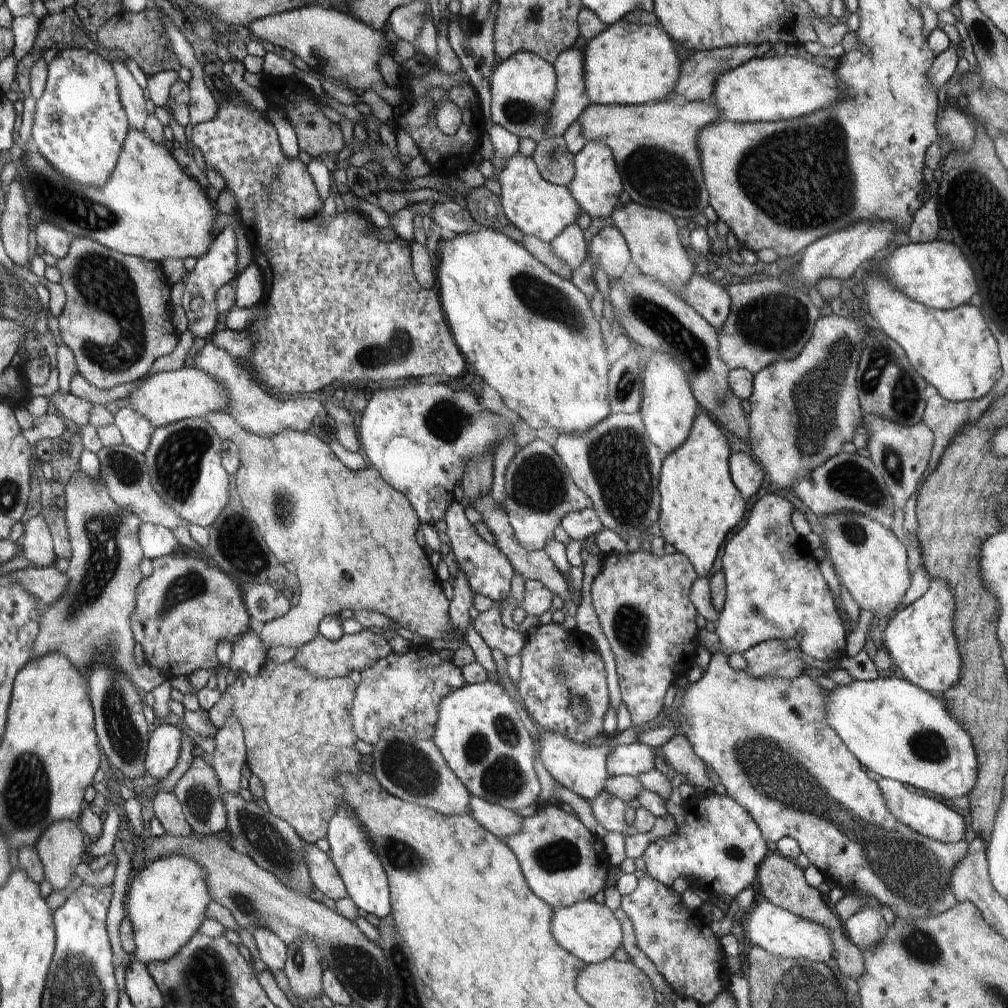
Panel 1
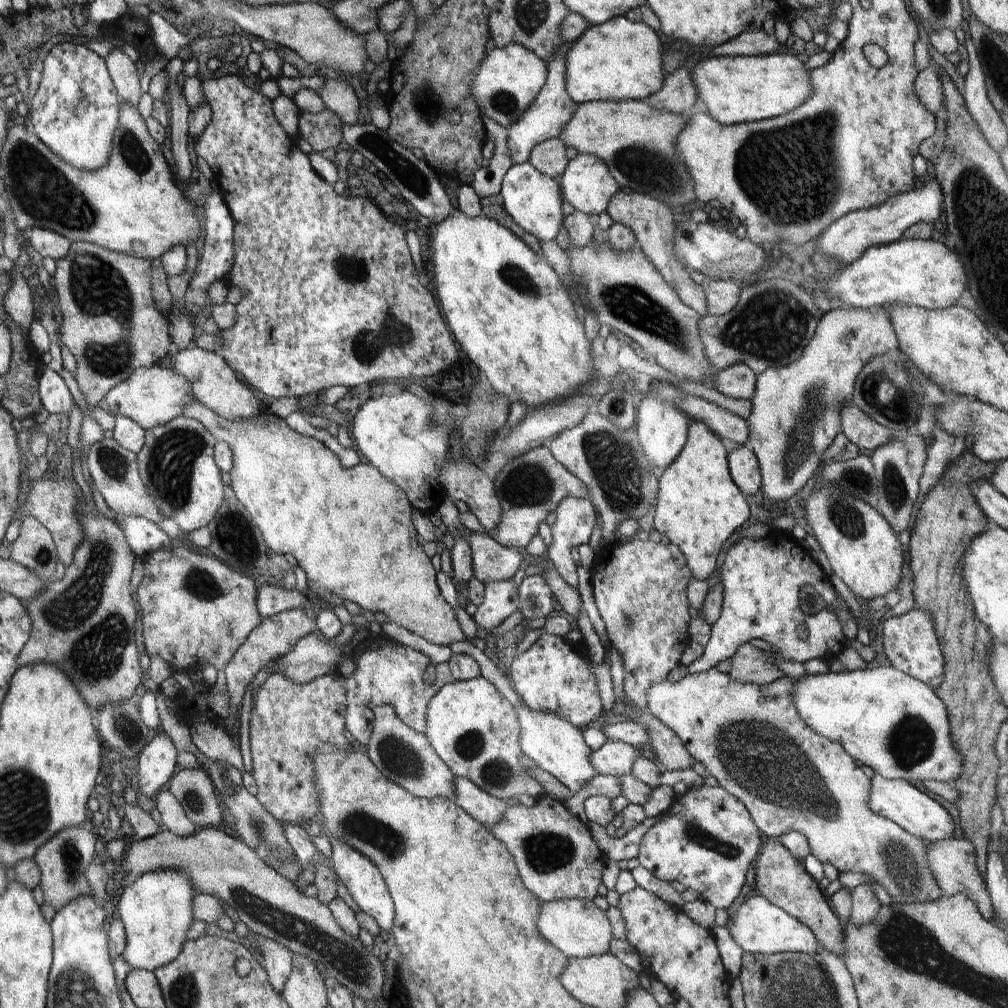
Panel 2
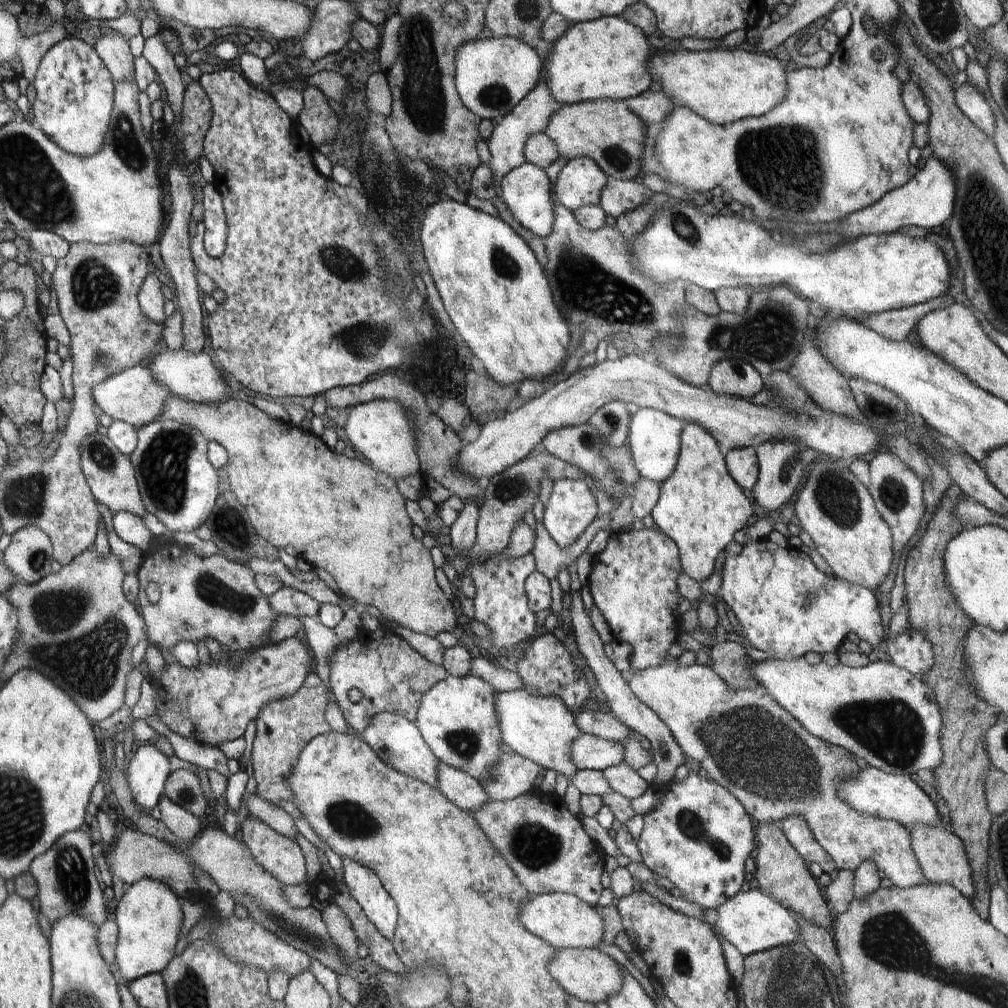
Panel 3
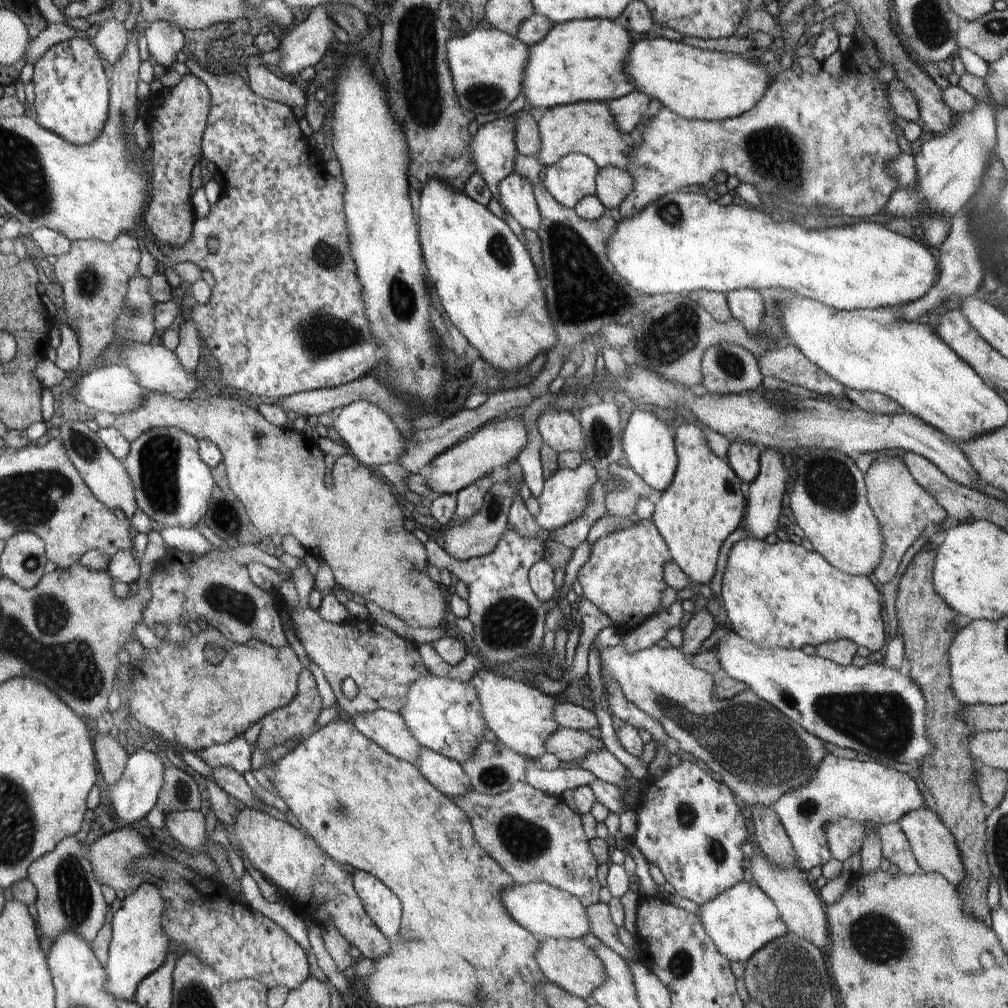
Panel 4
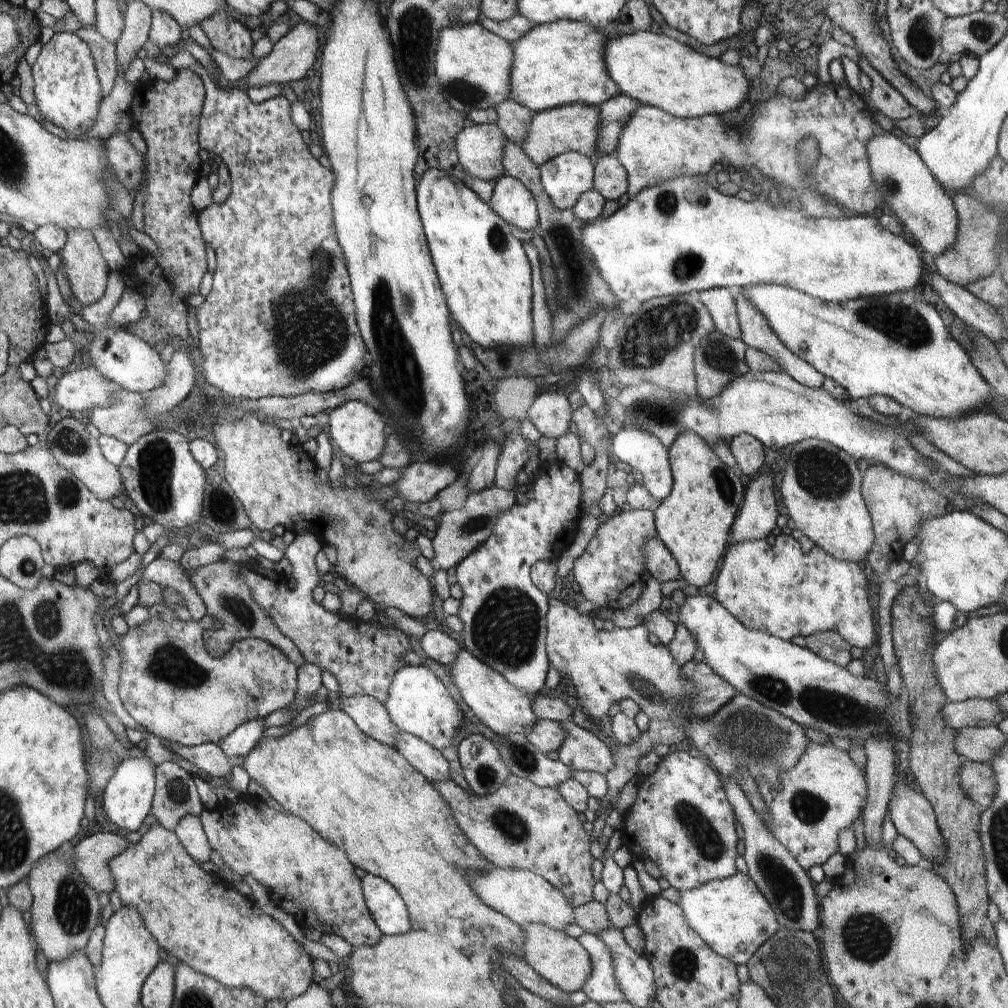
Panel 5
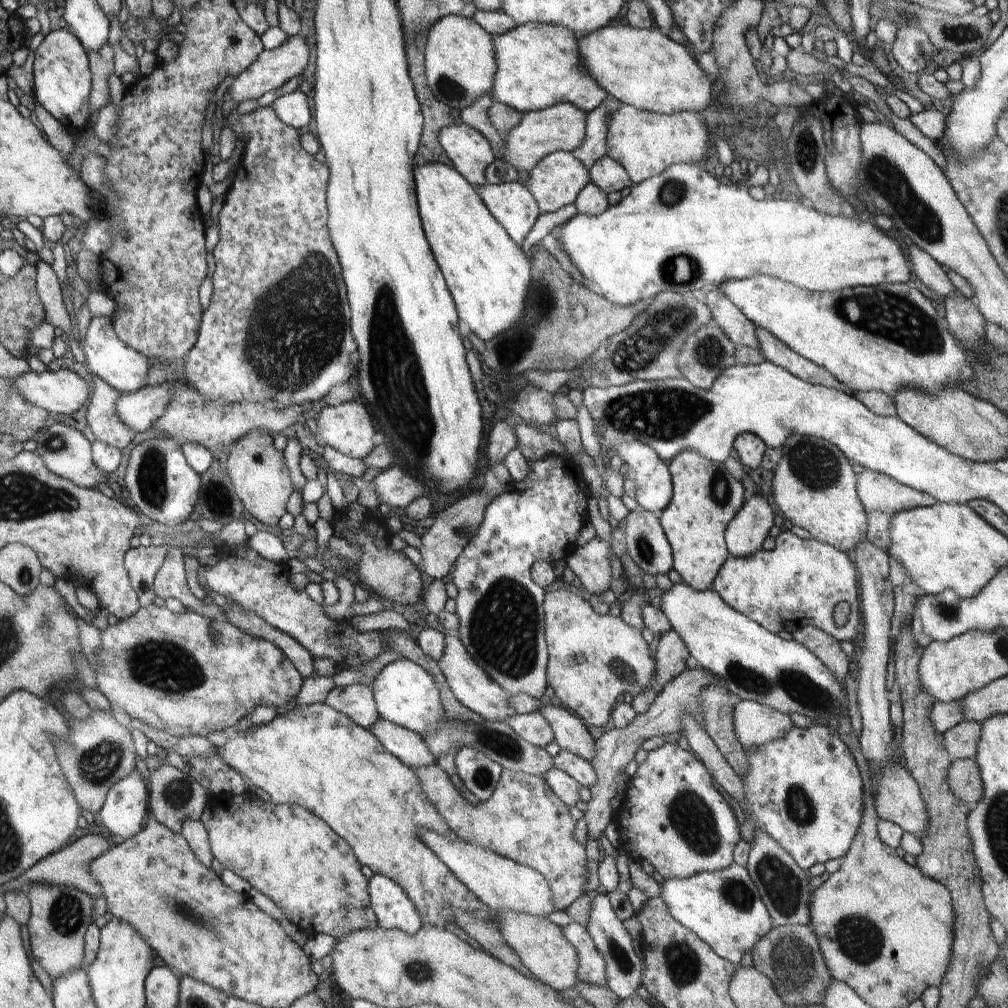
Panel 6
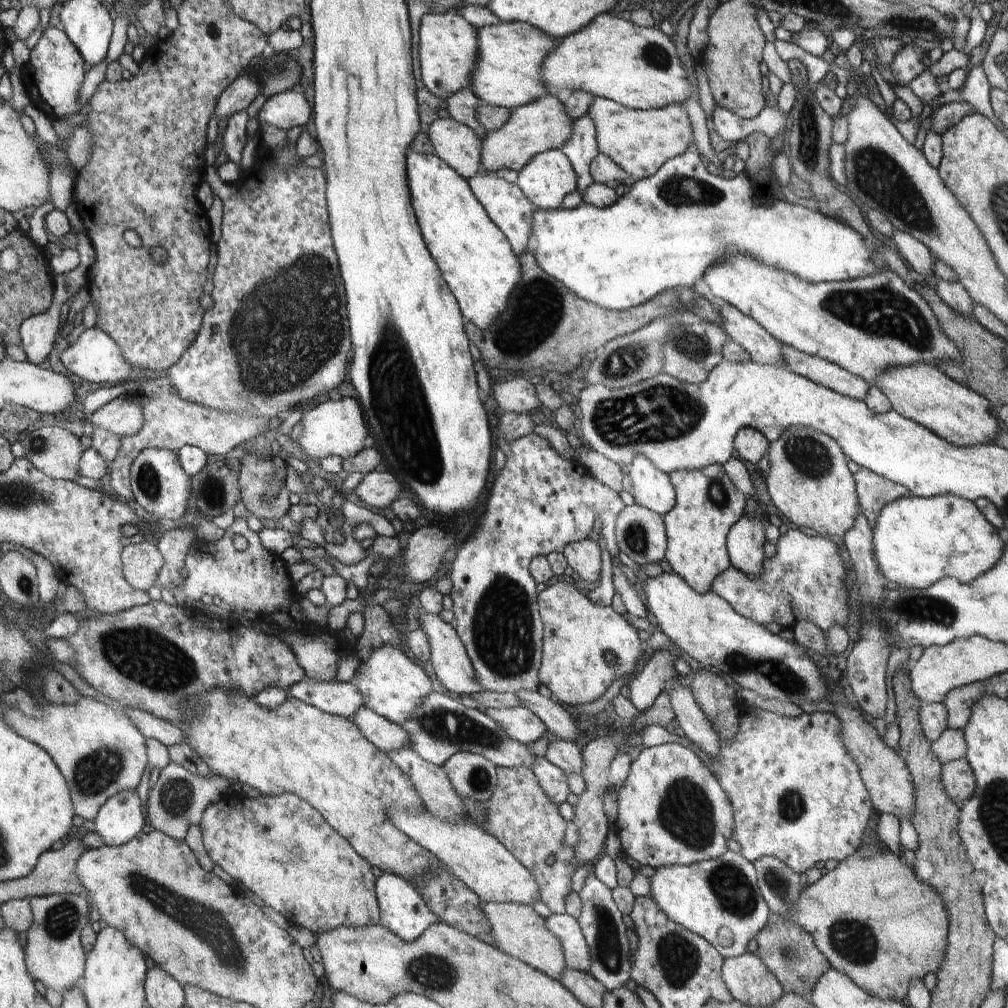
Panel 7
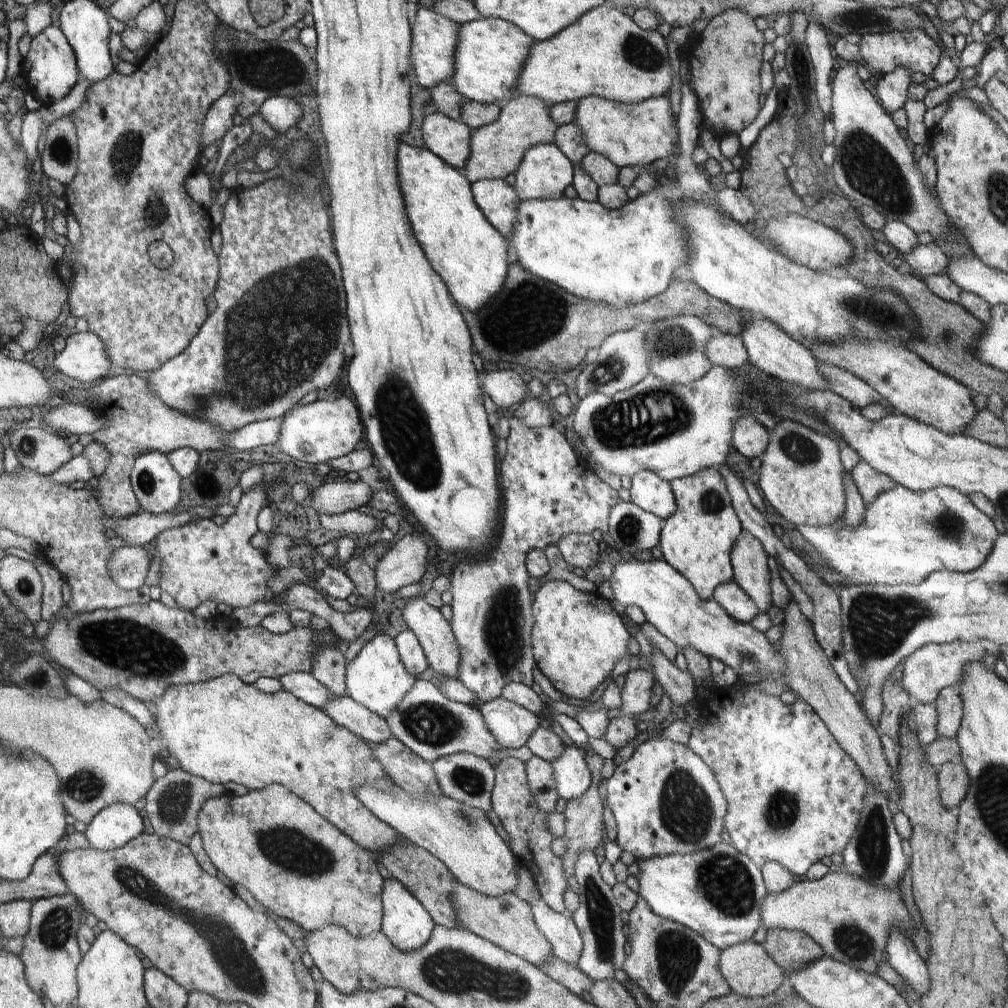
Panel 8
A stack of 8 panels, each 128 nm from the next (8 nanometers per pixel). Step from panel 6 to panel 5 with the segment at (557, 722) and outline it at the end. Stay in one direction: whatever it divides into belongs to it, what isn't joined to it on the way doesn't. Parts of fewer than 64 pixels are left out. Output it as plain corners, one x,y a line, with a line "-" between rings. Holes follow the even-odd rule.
574,721
562,722
566,738
558,750
559,761
574,770
595,772
604,776
614,766
612,752
592,732
580,728

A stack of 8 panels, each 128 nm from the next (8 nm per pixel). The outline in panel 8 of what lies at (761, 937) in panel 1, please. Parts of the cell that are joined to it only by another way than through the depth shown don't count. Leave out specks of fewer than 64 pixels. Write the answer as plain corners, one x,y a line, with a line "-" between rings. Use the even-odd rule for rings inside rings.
722,841
710,850
696,850
692,854
670,854
670,856
654,856
646,860
636,861
640,872
638,878
638,894
646,900
654,914
684,925
718,947
726,950
736,944
744,944
752,939
754,932
762,926
760,904
766,898
760,867
751,858
738,852
734,845

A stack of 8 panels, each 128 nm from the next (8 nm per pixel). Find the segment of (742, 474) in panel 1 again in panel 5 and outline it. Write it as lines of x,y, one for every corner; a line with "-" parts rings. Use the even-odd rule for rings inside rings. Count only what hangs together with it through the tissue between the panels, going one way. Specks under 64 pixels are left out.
740,433
728,442
730,452
743,474
754,479
765,464
765,446
751,434

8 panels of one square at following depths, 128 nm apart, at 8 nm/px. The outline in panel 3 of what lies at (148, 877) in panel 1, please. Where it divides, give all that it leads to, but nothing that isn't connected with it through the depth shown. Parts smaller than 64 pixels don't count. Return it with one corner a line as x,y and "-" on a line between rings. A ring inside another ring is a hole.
144,878
127,886
116,907
118,944
114,964
115,974
120,974
127,983
142,975
160,973
175,957
176,944
182,934
183,910
180,898
164,882

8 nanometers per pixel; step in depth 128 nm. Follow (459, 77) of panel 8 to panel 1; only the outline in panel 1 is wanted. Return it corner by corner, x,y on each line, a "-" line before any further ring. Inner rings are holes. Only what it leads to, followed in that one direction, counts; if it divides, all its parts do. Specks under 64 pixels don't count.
623,17
587,42
583,52
583,86
594,105
642,105
670,98
679,78
681,61
666,32
656,26
637,24

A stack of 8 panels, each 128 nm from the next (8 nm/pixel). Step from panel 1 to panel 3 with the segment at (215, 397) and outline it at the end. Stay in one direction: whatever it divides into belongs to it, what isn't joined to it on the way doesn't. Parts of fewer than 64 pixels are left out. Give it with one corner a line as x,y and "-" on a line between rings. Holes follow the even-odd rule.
136,365
126,368
108,380
92,386
92,396
94,403
98,405
104,413
111,416
114,421
122,421
132,425
135,429
148,426
151,422
164,412
164,402
171,393
160,386
154,376
150,374
147,365

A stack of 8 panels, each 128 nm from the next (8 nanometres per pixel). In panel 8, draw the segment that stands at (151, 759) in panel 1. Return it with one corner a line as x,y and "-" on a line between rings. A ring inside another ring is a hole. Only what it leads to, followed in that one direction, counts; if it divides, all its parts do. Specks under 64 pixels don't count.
116,802
94,816
84,836
90,842
90,847
110,851
128,844
142,833
144,820
136,808
130,804

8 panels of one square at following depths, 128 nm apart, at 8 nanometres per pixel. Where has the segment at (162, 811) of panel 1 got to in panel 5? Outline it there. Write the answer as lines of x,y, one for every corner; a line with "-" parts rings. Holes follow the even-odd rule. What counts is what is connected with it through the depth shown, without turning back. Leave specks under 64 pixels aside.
186,815
180,818
180,822
174,828
174,834
178,837
184,850
200,864
210,861
212,847
204,832
200,818
194,815

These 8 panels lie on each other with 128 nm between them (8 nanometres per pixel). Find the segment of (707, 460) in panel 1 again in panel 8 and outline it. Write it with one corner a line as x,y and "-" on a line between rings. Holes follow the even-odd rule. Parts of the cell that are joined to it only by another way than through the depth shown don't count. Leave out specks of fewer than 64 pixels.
716,467
669,483
677,509
664,521
660,532
660,550
664,560
690,581
698,596
710,600
718,584
733,580
730,550
743,530
740,519
732,506
726,482

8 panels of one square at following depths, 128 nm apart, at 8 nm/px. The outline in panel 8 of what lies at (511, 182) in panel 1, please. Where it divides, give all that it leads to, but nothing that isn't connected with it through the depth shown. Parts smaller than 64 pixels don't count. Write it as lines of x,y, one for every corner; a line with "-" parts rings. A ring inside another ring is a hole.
486,179
471,184
474,202
494,228
510,240
520,198
505,179

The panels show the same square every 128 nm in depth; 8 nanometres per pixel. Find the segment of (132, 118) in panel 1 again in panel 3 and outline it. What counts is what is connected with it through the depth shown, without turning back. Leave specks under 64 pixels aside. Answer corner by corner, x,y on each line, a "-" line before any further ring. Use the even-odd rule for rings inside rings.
120,33
99,38
94,48
114,82
135,80
135,58
130,53
128,41

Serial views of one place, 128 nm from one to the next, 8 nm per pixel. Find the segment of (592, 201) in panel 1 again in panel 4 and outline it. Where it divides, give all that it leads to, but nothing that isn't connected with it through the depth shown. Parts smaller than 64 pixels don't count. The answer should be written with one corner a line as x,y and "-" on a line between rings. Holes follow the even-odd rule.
574,153
547,166
542,182
554,200
573,209
582,198
596,194
598,172
600,169
589,156

